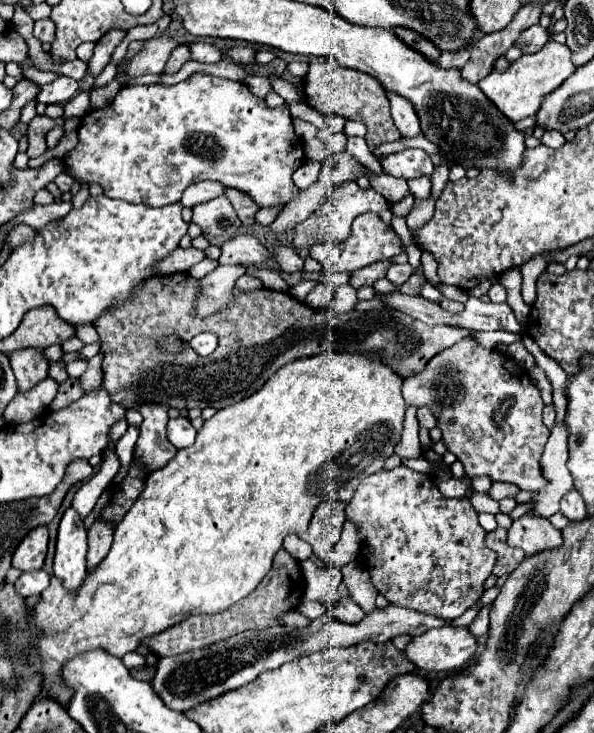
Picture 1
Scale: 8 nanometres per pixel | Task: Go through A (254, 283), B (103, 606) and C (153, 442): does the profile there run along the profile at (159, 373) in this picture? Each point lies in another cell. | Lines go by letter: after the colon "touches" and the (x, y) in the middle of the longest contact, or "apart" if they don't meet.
A: touches (249, 289)
B: touches (317, 355)
C: touches (155, 403)

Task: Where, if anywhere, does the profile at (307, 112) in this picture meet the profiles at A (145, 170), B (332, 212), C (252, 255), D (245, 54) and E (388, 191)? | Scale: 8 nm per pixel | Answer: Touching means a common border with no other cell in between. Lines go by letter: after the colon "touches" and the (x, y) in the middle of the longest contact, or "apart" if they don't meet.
A: touches (289, 111)
B: apart
C: apart
D: apart
E: apart

